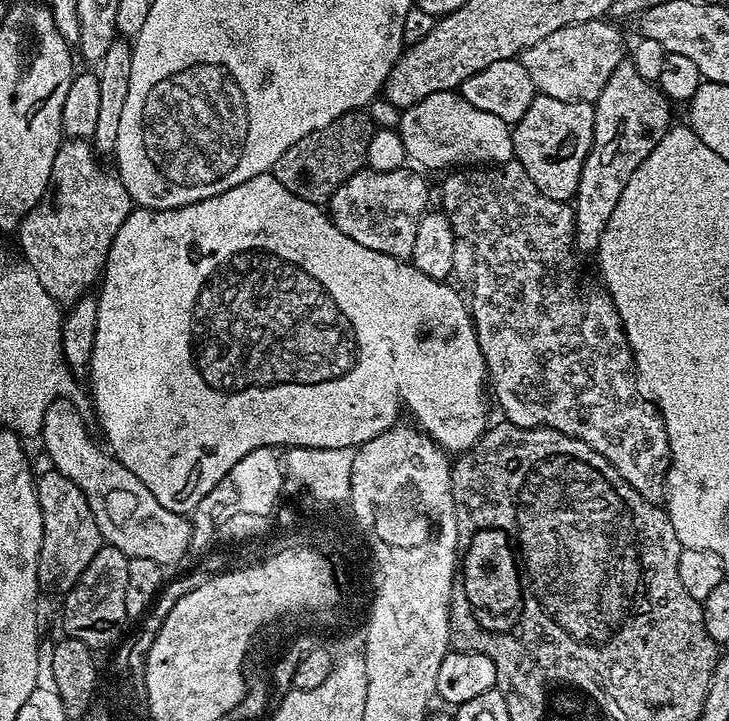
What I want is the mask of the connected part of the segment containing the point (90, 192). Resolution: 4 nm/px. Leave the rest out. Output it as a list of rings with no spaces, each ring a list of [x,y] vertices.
[[[65,139],[54,158],[50,191],[18,225],[23,259],[32,267],[34,274],[38,274],[38,282],[46,286],[46,294],[50,294],[50,298],[54,298],[60,306],[71,306],[93,291],[94,285],[101,279],[114,238],[134,207],[119,175],[111,171],[108,173],[96,161],[96,156],[97,149],[88,140]]]

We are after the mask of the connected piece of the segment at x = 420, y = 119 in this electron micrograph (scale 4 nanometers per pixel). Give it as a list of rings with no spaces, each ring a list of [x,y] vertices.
[[[438,91],[401,113],[398,131],[407,157],[421,169],[442,170],[455,166],[499,166],[514,158],[511,125],[500,115],[476,108],[457,91]]]

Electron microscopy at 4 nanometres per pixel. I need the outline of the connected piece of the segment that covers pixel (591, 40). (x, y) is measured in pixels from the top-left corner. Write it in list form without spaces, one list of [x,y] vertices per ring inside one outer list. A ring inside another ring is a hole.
[[[607,19],[591,20],[581,24],[571,24],[562,30],[554,30],[542,42],[522,53],[522,63],[532,79],[535,91],[542,96],[559,100],[586,100],[594,102],[602,94],[602,86],[610,82],[610,74],[626,58],[624,36],[615,28],[615,23],[607,24]]]

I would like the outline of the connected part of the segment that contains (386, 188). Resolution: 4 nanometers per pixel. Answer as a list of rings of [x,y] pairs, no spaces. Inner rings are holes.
[[[407,167],[388,173],[361,170],[338,186],[330,201],[330,215],[338,230],[342,230],[346,238],[354,238],[358,246],[370,246],[370,250],[397,258],[411,257],[418,222],[429,204],[427,182],[419,176],[419,171],[408,171]]]

